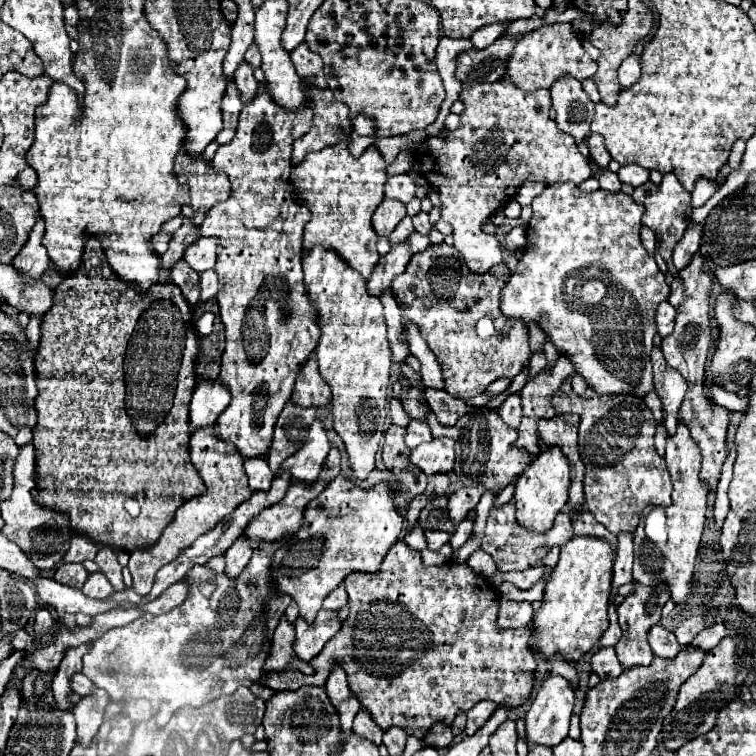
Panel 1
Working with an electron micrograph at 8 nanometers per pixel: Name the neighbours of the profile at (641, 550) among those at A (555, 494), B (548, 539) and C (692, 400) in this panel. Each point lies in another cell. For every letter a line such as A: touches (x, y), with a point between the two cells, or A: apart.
A: apart
B: apart
C: touches (699, 452)

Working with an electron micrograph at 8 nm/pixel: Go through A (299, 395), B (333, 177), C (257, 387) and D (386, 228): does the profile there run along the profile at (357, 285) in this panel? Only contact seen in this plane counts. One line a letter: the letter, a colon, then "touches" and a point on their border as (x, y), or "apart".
A: touches (323, 377)
B: touches (341, 258)
C: touches (312, 301)
D: apart

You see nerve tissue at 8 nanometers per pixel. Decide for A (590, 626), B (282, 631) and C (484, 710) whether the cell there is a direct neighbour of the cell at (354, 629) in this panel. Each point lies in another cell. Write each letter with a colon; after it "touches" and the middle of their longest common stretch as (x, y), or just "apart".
A: touches (532, 638)
B: touches (294, 669)
C: touches (482, 700)

